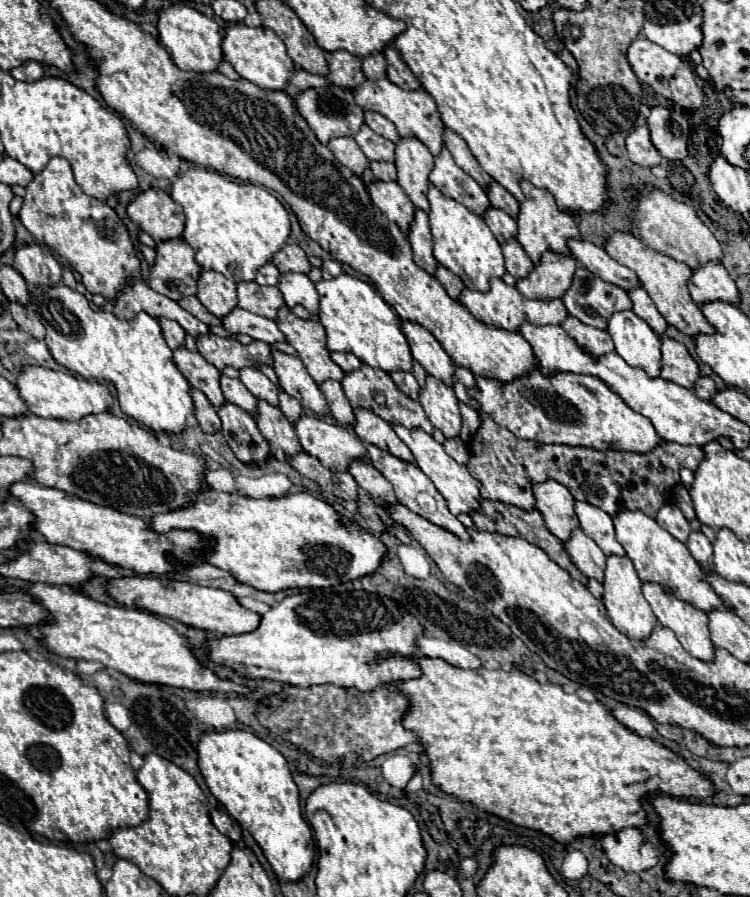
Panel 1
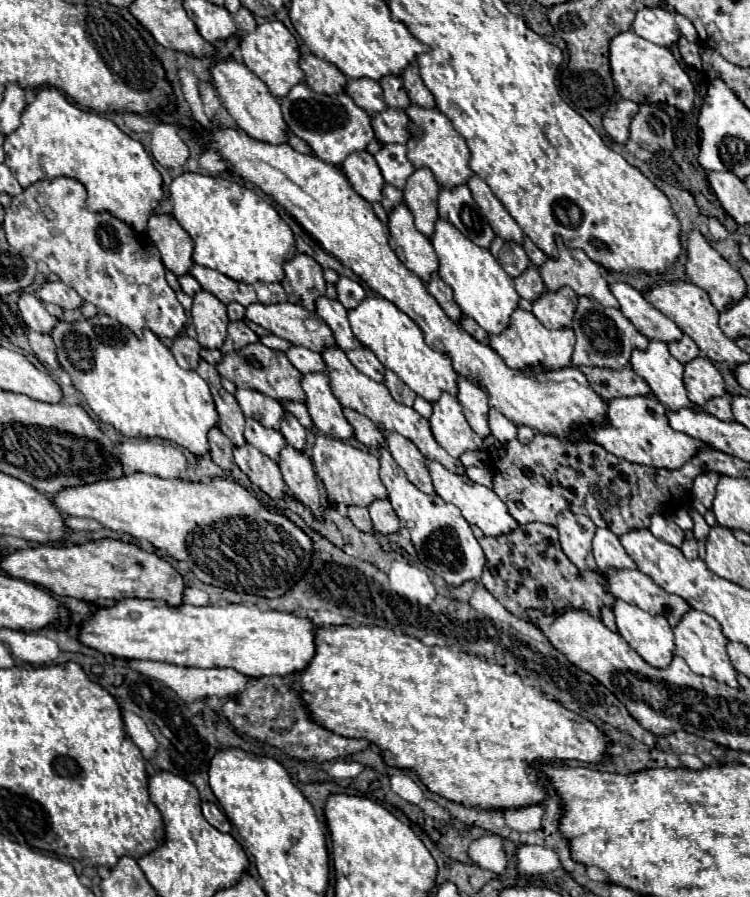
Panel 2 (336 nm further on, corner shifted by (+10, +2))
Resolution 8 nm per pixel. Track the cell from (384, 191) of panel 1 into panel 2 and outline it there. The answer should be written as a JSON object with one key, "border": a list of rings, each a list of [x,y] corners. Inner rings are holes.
{"border":[[[398,204],[392,208],[392,212],[388,212],[388,230],[396,244],[392,250],[396,252],[398,260],[424,282],[428,282],[430,274],[438,268],[436,252],[432,242],[416,230],[412,212],[404,204]]]}

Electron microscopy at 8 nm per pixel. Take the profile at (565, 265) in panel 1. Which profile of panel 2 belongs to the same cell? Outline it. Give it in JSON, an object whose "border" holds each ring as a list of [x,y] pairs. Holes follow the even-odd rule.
{"border":[[[562,286],[556,292],[544,292],[536,302],[532,302],[532,314],[546,328],[562,328],[572,326],[574,308],[578,304],[578,294],[572,288]]]}

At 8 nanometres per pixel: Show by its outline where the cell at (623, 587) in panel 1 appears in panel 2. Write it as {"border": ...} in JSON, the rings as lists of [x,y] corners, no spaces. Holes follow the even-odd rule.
{"border":[[[626,602],[614,604],[618,634],[652,666],[664,668],[674,656],[674,634],[662,614],[650,614]]]}

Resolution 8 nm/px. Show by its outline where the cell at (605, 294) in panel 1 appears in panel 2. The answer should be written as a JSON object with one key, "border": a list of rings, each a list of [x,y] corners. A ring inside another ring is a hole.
{"border":[[[580,296],[578,306],[574,312],[572,330],[576,334],[572,364],[574,366],[604,366],[604,368],[622,368],[630,360],[630,352],[634,348],[646,348],[648,338],[636,332],[636,326],[618,310],[618,308],[604,308],[596,304],[590,296]]]}

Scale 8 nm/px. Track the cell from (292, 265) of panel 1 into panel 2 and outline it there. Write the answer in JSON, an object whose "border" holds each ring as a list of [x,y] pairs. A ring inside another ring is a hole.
{"border":[[[296,254],[284,266],[282,286],[286,290],[288,302],[300,304],[314,312],[314,300],[326,292],[322,266],[306,254]]]}

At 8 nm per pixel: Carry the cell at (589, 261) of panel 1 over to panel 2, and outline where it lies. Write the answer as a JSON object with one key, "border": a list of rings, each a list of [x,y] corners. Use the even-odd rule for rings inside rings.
{"border":[[[614,282],[610,284],[610,292],[620,302],[622,314],[648,338],[648,340],[662,340],[662,342],[674,342],[682,338],[680,328],[658,308],[654,308],[644,296],[634,290],[626,282]]]}

